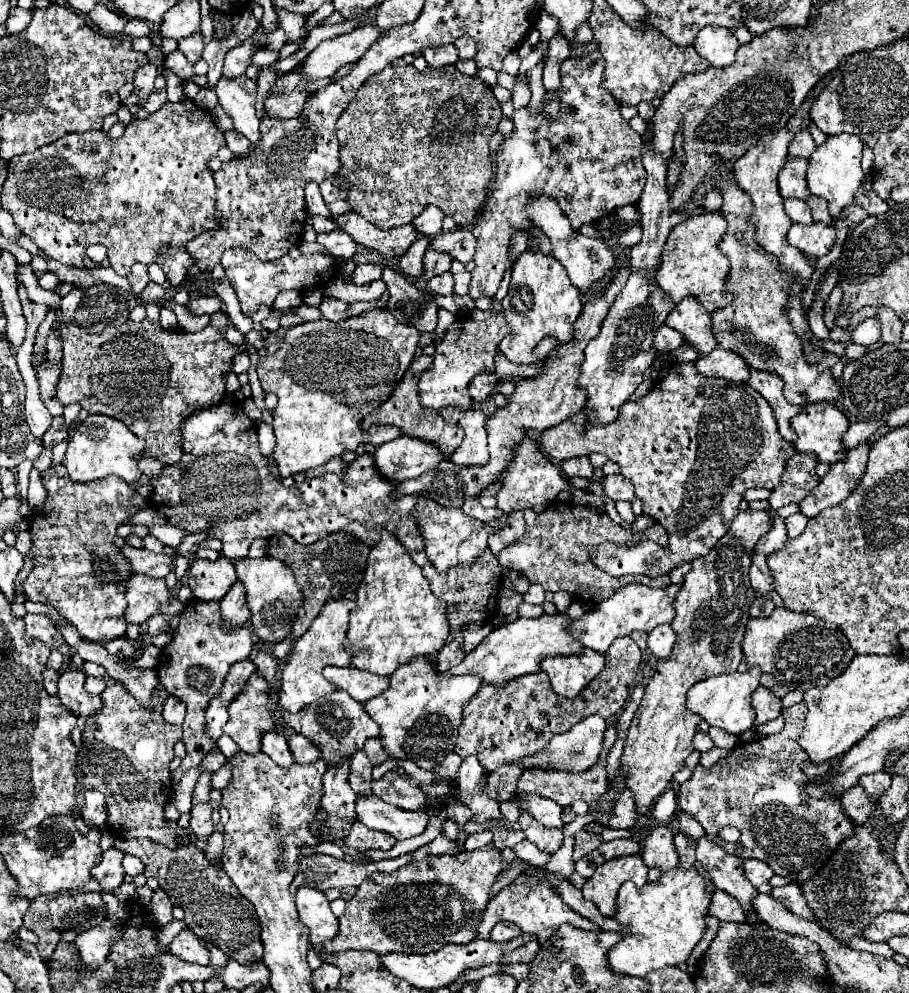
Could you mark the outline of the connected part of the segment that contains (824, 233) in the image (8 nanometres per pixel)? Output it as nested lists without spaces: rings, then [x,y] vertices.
[[[812,222],[810,226],[806,224],[792,224],[788,230],[788,242],[796,248],[800,248],[804,254],[810,254],[814,258],[826,256],[836,240],[836,230],[834,226]]]

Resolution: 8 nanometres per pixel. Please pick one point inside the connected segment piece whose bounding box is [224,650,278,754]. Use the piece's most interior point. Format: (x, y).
(249, 716)

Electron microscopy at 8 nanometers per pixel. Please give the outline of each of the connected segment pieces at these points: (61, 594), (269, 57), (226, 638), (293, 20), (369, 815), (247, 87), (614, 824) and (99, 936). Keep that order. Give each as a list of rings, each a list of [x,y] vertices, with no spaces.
[[[62,464],[42,474],[48,500],[32,512],[34,568],[22,584],[28,600],[52,604],[78,628],[84,640],[108,642],[124,638],[128,626],[124,618],[126,580],[134,574],[114,538],[120,524],[128,522],[138,510],[148,508],[148,498],[116,476],[78,484],[66,476]]]
[[[260,49],[252,56],[252,63],[258,67],[269,66],[276,62],[278,58],[278,51]]]
[[[190,600],[182,612],[180,626],[174,632],[174,640],[164,648],[162,658],[158,662],[158,678],[160,684],[166,688],[168,694],[180,698],[188,712],[182,724],[182,742],[186,746],[186,756],[182,760],[180,770],[172,772],[172,782],[178,784],[182,774],[194,766],[198,766],[204,754],[210,752],[214,744],[208,744],[204,736],[204,710],[208,702],[218,694],[220,686],[232,664],[248,658],[252,652],[252,634],[248,626],[226,628],[220,618],[220,604],[218,602],[200,602]]]
[[[276,10],[276,14],[278,14],[278,26],[288,36],[288,42],[302,46],[304,40],[306,40],[304,34],[306,34],[306,18],[308,16],[294,14],[294,12],[288,12],[288,10]]]
[[[374,794],[368,798],[356,798],[356,818],[372,830],[382,830],[392,834],[396,840],[406,840],[422,834],[428,824],[426,812],[400,810],[392,804],[380,802]]]
[[[242,74],[236,80],[228,80],[222,76],[214,90],[220,100],[220,106],[234,120],[234,130],[244,134],[250,142],[260,142],[260,120],[254,112],[256,82],[250,80],[246,74]]]
[[[626,788],[614,810],[610,814],[604,814],[600,818],[600,824],[602,826],[608,826],[608,828],[632,828],[638,820],[638,814],[636,814],[636,804],[634,804],[634,798],[632,798],[632,792]]]
[[[110,922],[106,928],[92,926],[92,930],[84,930],[84,932],[80,932],[76,936],[74,944],[78,946],[80,956],[82,956],[82,960],[86,962],[88,968],[96,968],[96,966],[100,966],[106,960],[106,956],[110,952],[108,944],[118,934],[120,934],[118,924]]]

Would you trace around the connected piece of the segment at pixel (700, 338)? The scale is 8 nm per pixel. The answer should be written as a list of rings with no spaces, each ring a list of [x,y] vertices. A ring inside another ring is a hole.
[[[692,296],[676,304],[676,308],[668,314],[666,324],[678,330],[686,342],[696,346],[698,354],[710,354],[710,350],[716,346],[716,338],[712,334],[712,316]]]

